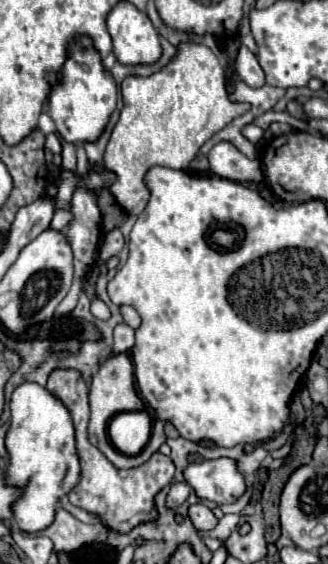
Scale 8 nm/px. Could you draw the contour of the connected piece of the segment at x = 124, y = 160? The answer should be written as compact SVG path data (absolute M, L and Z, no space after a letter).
M181 44L177 56L157 74L149 78L125 78L121 82L123 110L117 126L113 128L111 140L103 154L103 168L115 174L115 182L109 184L117 206L125 214L141 214L149 202L149 190L145 186L145 172L151 166L167 166L173 170L187 170L189 162L195 158L199 148L231 120L245 114L249 108L243 108L239 102L231 102L225 90L225 72L219 64L219 58L203 44Z

